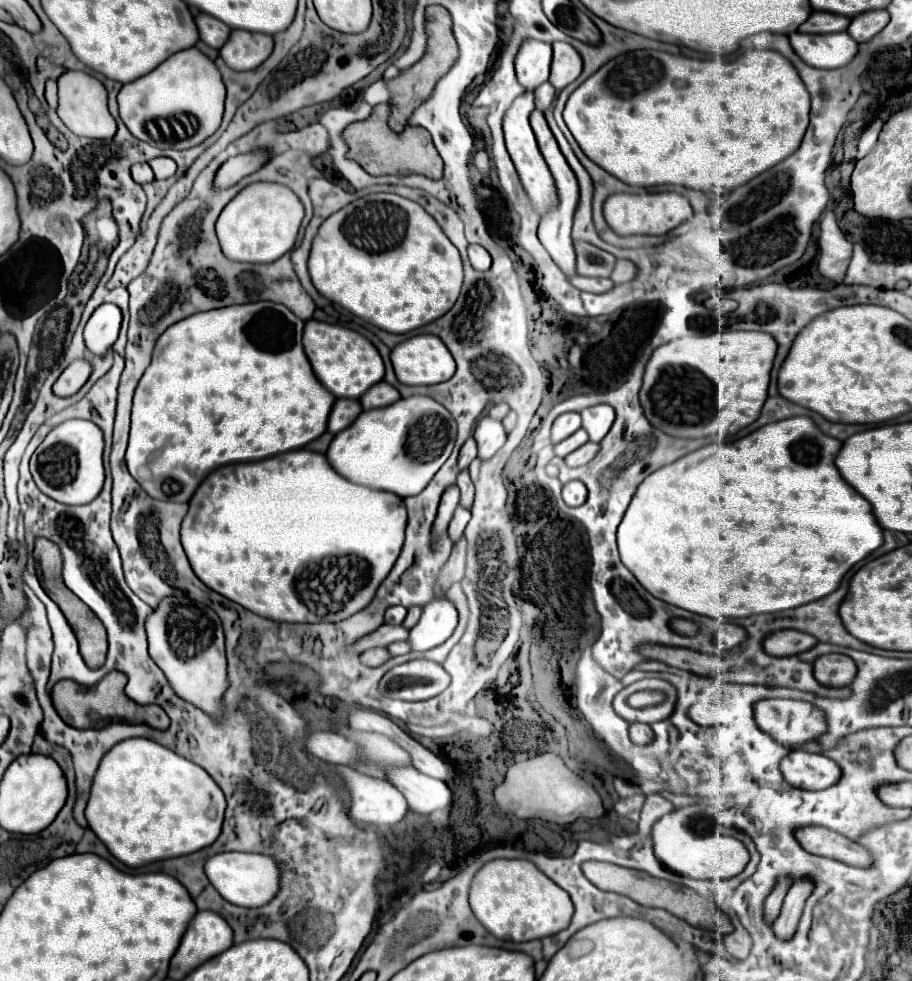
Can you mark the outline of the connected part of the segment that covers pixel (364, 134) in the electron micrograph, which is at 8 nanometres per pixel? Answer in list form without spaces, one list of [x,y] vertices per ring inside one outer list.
[[[389,105],[373,107],[373,115],[365,121],[357,121],[345,129],[343,137],[349,145],[349,157],[359,161],[361,167],[371,175],[423,175],[429,179],[443,177],[443,159],[439,157],[431,135],[423,127],[407,127],[403,133],[395,133],[387,127],[391,115]]]

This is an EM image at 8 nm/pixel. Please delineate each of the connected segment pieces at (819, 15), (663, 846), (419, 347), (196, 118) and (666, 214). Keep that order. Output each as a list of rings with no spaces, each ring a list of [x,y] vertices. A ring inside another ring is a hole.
[[[813,11],[811,17],[799,27],[801,33],[837,33],[845,31],[851,19],[837,15],[837,13],[827,13],[827,11]]]
[[[699,805],[673,809],[667,817],[655,821],[651,827],[651,839],[653,853],[659,863],[673,873],[691,879],[729,879],[739,875],[749,861],[749,851],[745,845],[735,837],[723,835],[719,825]]]
[[[415,335],[391,351],[391,363],[403,385],[435,385],[455,373],[455,361],[435,335]]]
[[[191,47],[171,55],[167,61],[163,61],[157,69],[153,69],[145,77],[139,77],[137,81],[123,85],[117,95],[117,101],[119,101],[119,115],[127,125],[127,129],[137,139],[155,147],[165,145],[167,139],[155,141],[147,129],[147,121],[155,121],[163,117],[171,125],[171,131],[177,129],[183,131],[185,129],[183,115],[189,115],[189,119],[193,119],[193,147],[195,147],[203,143],[207,137],[211,137],[221,125],[225,85],[221,81],[221,73],[215,67],[215,63],[199,49]]]
[[[617,193],[611,195],[603,205],[605,221],[617,235],[665,235],[683,221],[687,221],[693,211],[685,197],[677,193]]]

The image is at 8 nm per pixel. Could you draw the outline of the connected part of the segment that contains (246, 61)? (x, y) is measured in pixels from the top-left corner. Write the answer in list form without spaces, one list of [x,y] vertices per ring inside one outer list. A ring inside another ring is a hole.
[[[231,31],[229,41],[221,47],[221,57],[235,71],[249,71],[261,65],[273,51],[273,37],[265,33]]]

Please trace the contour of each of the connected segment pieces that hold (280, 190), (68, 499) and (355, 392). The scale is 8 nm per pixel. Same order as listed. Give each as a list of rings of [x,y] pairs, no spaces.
[[[255,183],[241,189],[217,219],[217,237],[223,253],[243,263],[273,263],[293,249],[305,209],[299,197],[279,183]]]
[[[69,419],[57,425],[31,457],[31,475],[37,487],[51,499],[65,505],[91,503],[103,489],[103,433],[93,421]]]
[[[307,319],[305,329],[303,329],[303,347],[305,347],[305,355],[313,367],[315,377],[335,397],[359,399],[371,385],[379,383],[385,375],[383,359],[379,351],[373,347],[373,343],[347,327]]]

